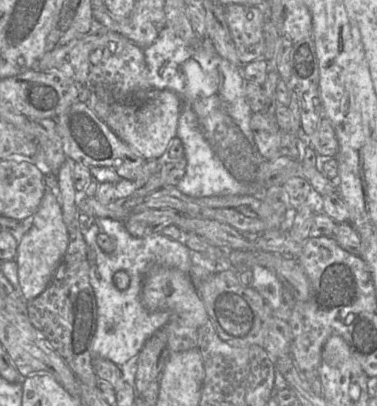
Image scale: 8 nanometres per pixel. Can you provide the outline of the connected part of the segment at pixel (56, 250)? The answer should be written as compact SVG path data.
M46 189L32 217L31 227L20 238L16 254L18 281L26 301L34 299L47 288L66 252L69 238L59 199L52 191Z

